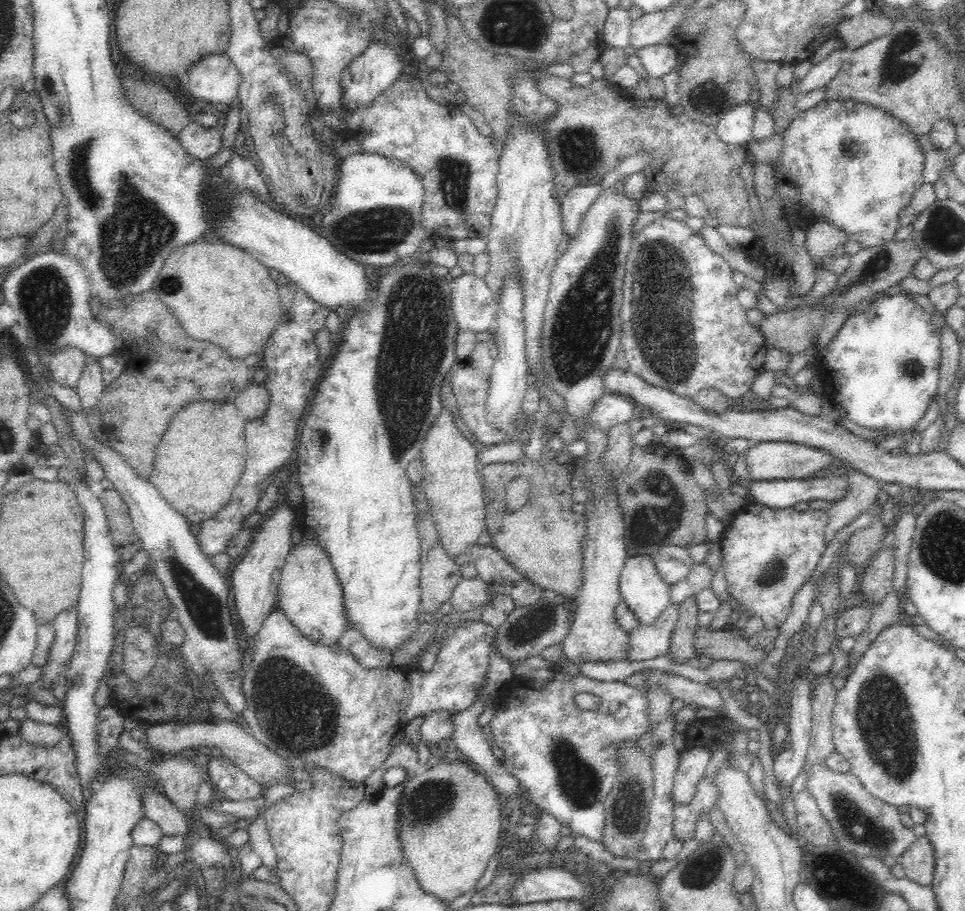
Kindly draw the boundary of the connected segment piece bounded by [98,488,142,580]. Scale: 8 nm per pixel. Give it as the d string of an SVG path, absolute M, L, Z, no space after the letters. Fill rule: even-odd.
M104 489L99 494L105 515L107 516L107 525L112 537L112 541L118 555L118 575L121 577L120 562L130 560L134 555L142 550L142 542L133 530L133 523L129 518L129 510L126 503L122 500L121 494L116 489Z

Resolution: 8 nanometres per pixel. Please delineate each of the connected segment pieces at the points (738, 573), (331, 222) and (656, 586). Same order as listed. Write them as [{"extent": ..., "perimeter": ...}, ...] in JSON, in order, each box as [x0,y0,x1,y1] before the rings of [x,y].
[{"extent":[718,502,826,628],"perimeter":[[[746,502],[734,512],[732,524],[718,540],[722,550],[729,596],[734,597],[749,616],[758,616],[764,628],[780,626],[790,612],[792,600],[804,582],[812,576],[825,552],[826,512],[798,511],[794,507],[773,509],[756,502]]]},{"extent":[322,153,426,266],"perimeter":[[[354,153],[342,158],[342,164],[338,166],[336,186],[334,188],[333,196],[331,198],[331,206],[328,206],[328,210],[322,210],[322,236],[326,236],[337,251],[344,253],[348,258],[358,262],[360,264],[370,264],[370,266],[391,266],[397,261],[401,260],[405,256],[420,259],[418,248],[422,244],[422,240],[426,238],[426,230],[422,226],[421,216],[422,214],[422,202],[424,202],[424,185],[422,185],[422,179],[420,175],[414,172],[414,169],[406,165],[404,161],[389,158],[378,154],[372,153]]]},{"extent":[619,556,671,626],"perimeter":[[[652,556],[626,558],[619,576],[621,600],[636,615],[639,626],[654,622],[671,603],[669,588],[658,574]]]}]

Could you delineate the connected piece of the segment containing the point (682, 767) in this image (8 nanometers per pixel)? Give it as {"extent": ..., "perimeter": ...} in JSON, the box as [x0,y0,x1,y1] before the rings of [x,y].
{"extent":[673,746,711,804],"perimeter":[[[688,746],[680,752],[673,785],[673,802],[690,804],[696,794],[696,786],[705,774],[711,753],[708,746]]]}

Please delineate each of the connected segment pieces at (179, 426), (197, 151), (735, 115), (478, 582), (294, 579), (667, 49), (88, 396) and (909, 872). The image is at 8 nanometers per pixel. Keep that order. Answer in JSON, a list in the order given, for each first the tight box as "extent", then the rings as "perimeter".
[{"extent":[149,401,247,525],"perimeter":[[[199,401],[182,408],[168,424],[166,432],[155,448],[155,461],[149,482],[158,489],[160,495],[174,510],[184,516],[189,525],[212,518],[225,504],[228,504],[232,491],[245,469],[247,421],[234,404]]]},{"extent":[177,120,222,160],"perimeter":[[[193,120],[182,128],[177,139],[180,146],[196,160],[214,156],[222,146],[220,129],[216,126],[205,128]]]},{"extent":[714,103,753,145],"perimeter":[[[748,103],[736,104],[722,114],[722,118],[714,127],[724,144],[747,145],[753,138],[751,133],[753,122],[753,106]]]},{"extent":[449,575,488,612],"perimeter":[[[478,575],[460,578],[449,598],[454,612],[470,612],[480,608],[488,600],[488,584]]]},{"extent":[275,531,350,644],"perimeter":[[[303,531],[303,540],[291,550],[286,557],[284,566],[280,572],[280,584],[275,602],[275,608],[280,609],[288,620],[311,642],[320,644],[334,644],[344,634],[344,630],[350,625],[343,601],[343,592],[339,584],[338,575],[324,549],[320,547],[320,541],[311,532]]]},{"extent":[635,41,679,79],"perimeter":[[[666,41],[638,49],[635,54],[644,65],[648,78],[662,79],[679,66],[678,49]]]},{"extent":[76,355,104,413],"perimeter":[[[86,355],[86,364],[82,370],[82,376],[76,384],[81,411],[89,413],[95,410],[103,396],[104,387],[99,357]]]},{"extent":[901,830,935,886],"perimeter":[[[920,830],[918,837],[902,854],[901,862],[906,878],[920,886],[931,885],[935,867],[933,846]]]}]

